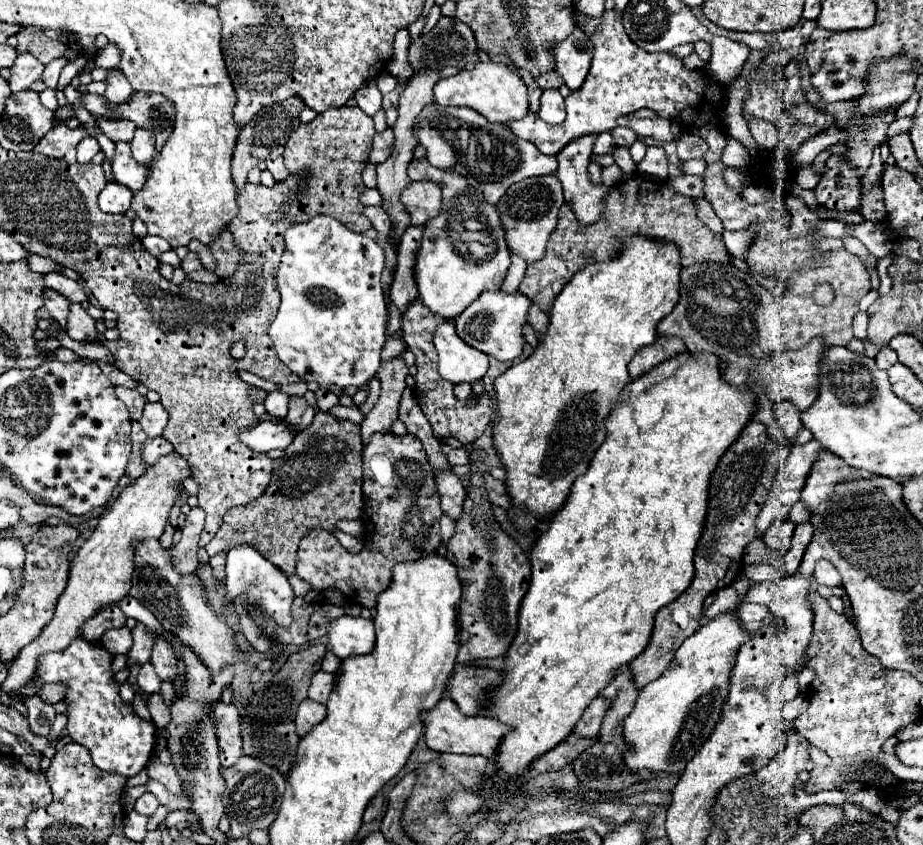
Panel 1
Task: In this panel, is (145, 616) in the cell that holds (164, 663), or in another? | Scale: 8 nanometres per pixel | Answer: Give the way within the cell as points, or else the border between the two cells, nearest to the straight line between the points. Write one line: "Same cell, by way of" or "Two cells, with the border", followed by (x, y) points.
Two cells, with the border (153, 632), (160, 633), (160, 635), (163, 635), (171, 643)

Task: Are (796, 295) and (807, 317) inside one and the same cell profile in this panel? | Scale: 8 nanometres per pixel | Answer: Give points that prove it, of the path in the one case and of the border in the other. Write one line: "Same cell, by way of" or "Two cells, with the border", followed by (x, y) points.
Same cell, by way of (803, 306)

